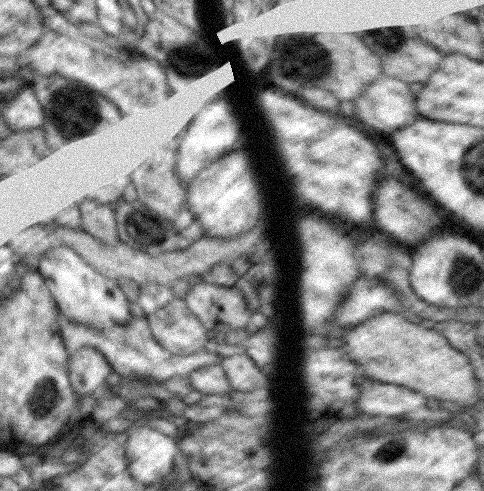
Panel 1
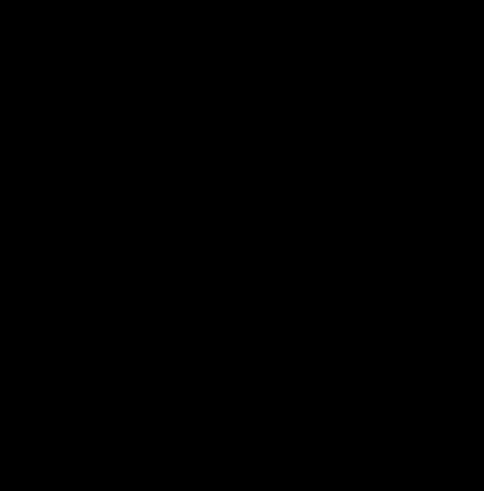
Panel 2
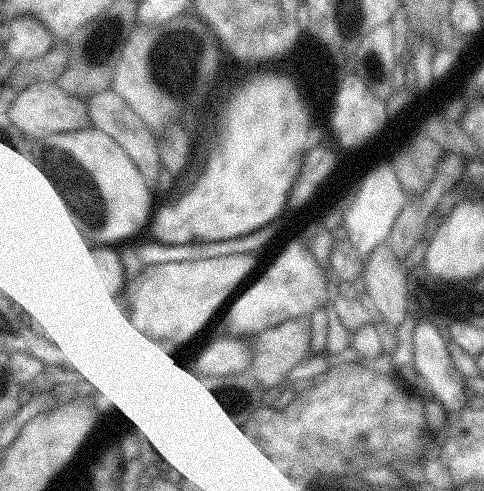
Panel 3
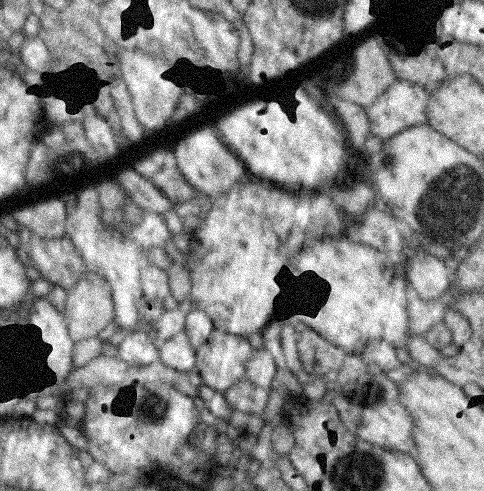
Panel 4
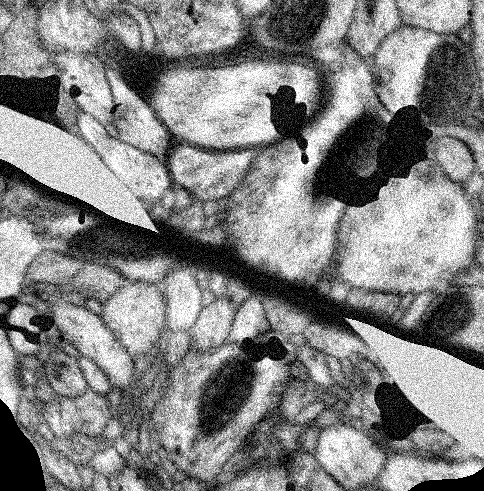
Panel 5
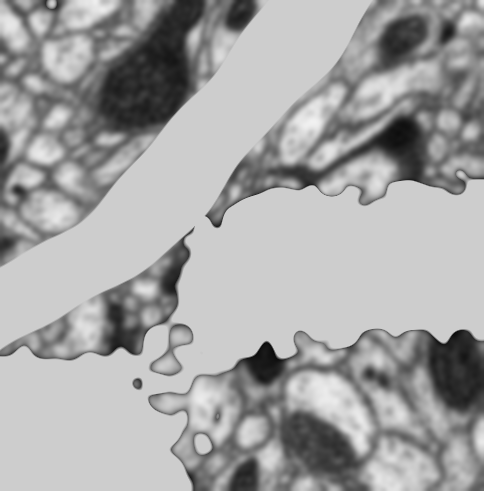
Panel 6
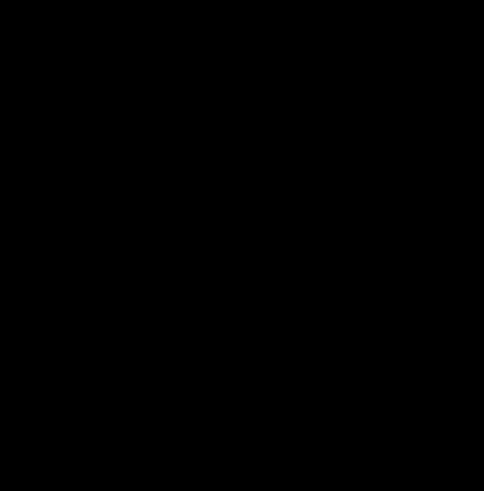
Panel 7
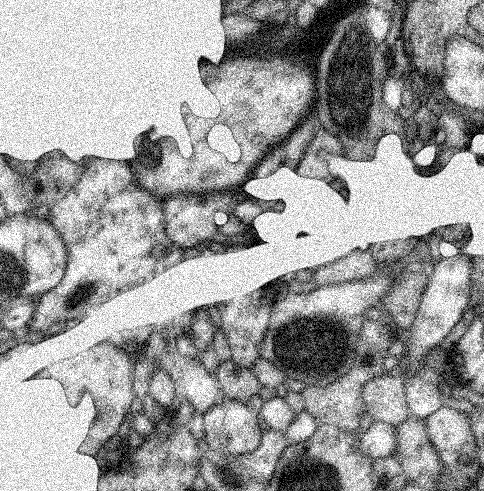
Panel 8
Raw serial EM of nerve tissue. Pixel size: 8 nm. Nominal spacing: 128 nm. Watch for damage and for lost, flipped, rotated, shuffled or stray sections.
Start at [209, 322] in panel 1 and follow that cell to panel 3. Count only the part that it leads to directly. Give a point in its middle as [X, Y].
[346, 262]

